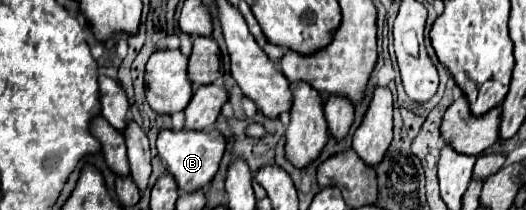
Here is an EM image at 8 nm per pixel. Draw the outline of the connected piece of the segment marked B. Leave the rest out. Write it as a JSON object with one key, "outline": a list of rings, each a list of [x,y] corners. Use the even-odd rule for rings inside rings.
{"outline":[[[163,128],[157,136],[157,152],[163,160],[163,164],[167,166],[167,170],[175,176],[179,192],[187,194],[187,192],[195,192],[199,188],[203,188],[207,182],[213,180],[219,162],[223,158],[225,152],[225,138],[219,130],[211,128],[211,130],[167,130]]]}

